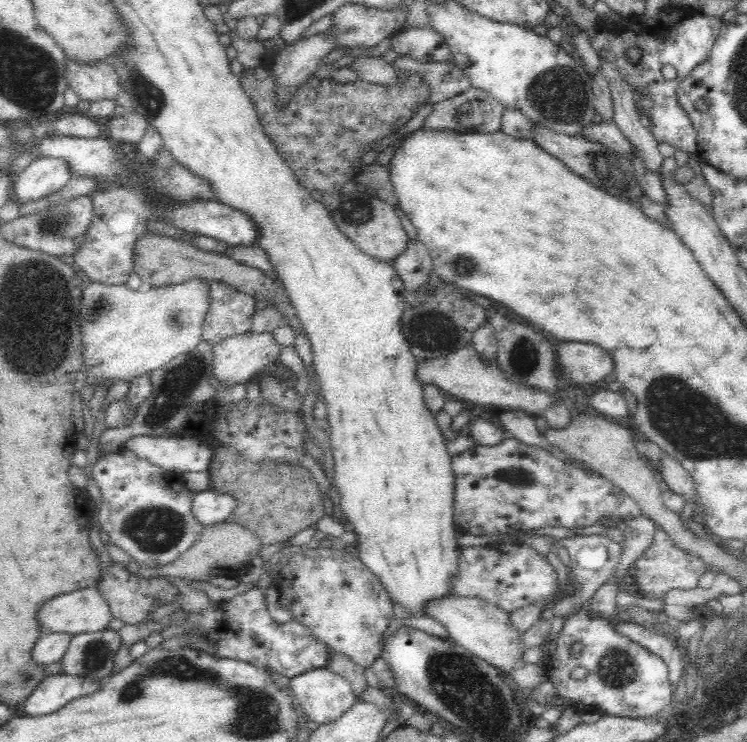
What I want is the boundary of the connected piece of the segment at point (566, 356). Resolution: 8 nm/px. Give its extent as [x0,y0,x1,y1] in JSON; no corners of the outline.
[556,340,613,386]

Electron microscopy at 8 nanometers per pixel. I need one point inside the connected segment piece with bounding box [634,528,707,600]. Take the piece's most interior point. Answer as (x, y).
(663, 566)

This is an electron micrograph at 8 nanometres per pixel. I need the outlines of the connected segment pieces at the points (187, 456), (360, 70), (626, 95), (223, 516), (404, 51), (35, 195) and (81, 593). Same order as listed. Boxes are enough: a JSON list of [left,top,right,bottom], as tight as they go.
[[124,433,213,474],[349,56,399,86],[600,57,665,172],[191,489,237,526],[391,25,452,62],[12,156,72,204],[36,585,113,635]]

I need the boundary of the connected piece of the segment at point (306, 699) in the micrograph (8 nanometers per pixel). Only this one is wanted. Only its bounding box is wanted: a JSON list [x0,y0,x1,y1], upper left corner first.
[290,668,358,725]

